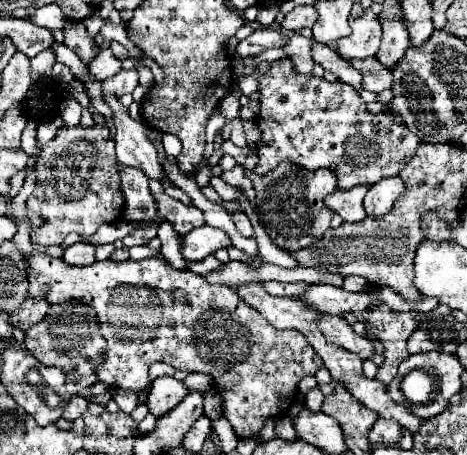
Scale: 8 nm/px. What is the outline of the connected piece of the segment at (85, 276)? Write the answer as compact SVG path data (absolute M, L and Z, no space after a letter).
M24 253L28 261L28 297L46 299L48 303L64 303L80 299L98 311L100 331L108 343L104 363L98 369L98 379L116 389L140 391L148 385L148 367L164 361L174 369L192 373L206 373L212 377L214 389L222 397L222 415L230 421L240 439L256 437L266 419L280 419L288 413L296 387L302 377L316 375L322 367L320 357L310 347L306 337L296 329L272 327L256 309L246 305L230 287L210 285L202 275L188 269L174 269L164 257L142 261L114 263L110 259L96 261L86 267L66 265L64 259L50 257L48 253Z

